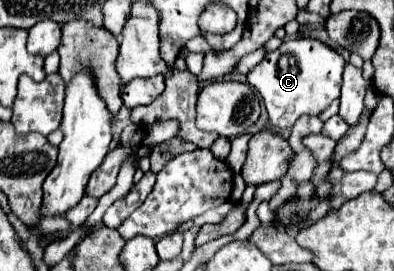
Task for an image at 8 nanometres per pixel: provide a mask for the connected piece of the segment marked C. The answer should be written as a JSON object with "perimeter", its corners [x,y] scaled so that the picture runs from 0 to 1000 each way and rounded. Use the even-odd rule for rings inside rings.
{"perimeter":[[[731,140],[726,162],[675,199],[670,221],[635,258],[629,303],[670,362],[685,465],[726,480],[741,472],[766,421],[807,428],[863,354],[868,266],[873,214],[822,155],[792,140]]]}

